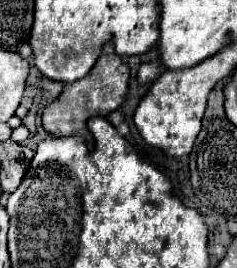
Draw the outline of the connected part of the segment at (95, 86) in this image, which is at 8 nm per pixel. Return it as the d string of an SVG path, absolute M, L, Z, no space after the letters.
M107 45L103 49L103 55L99 57L99 61L95 63L95 67L89 71L87 77L67 83L61 91L61 95L45 107L43 111L43 127L47 133L55 135L55 137L69 137L69 135L79 135L85 139L87 147L91 149L93 143L93 135L87 129L87 121L93 115L109 115L115 109L119 109L123 105L123 101L127 99L127 89L129 89L129 65L123 63L123 59L113 51L111 45Z

